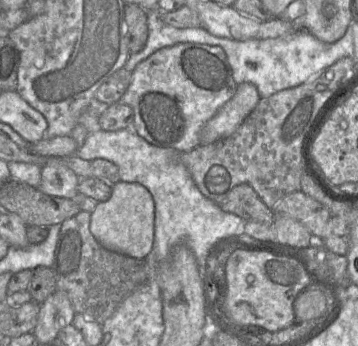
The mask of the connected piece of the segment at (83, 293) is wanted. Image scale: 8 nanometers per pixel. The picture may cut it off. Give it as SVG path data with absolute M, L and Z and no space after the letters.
M80 211L61 223L51 269L56 290L66 293L75 313L91 317L103 324L121 302L148 278L145 259L129 257L104 248L90 231L91 213Z

